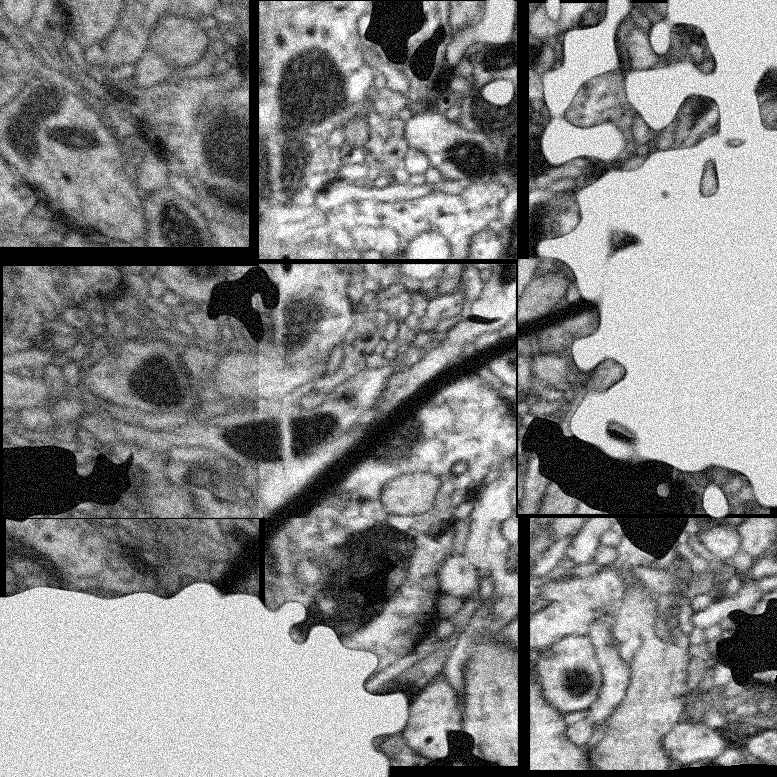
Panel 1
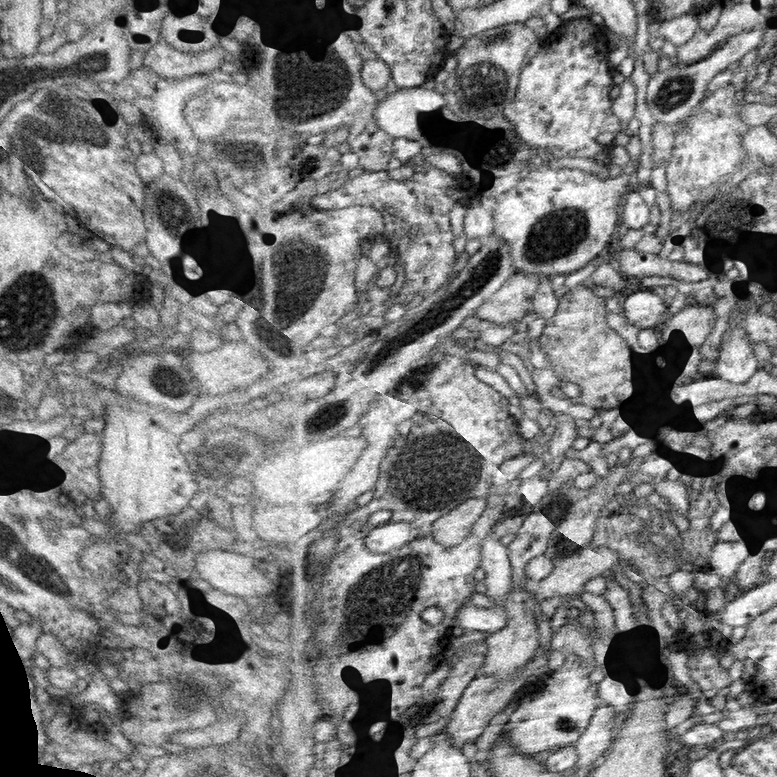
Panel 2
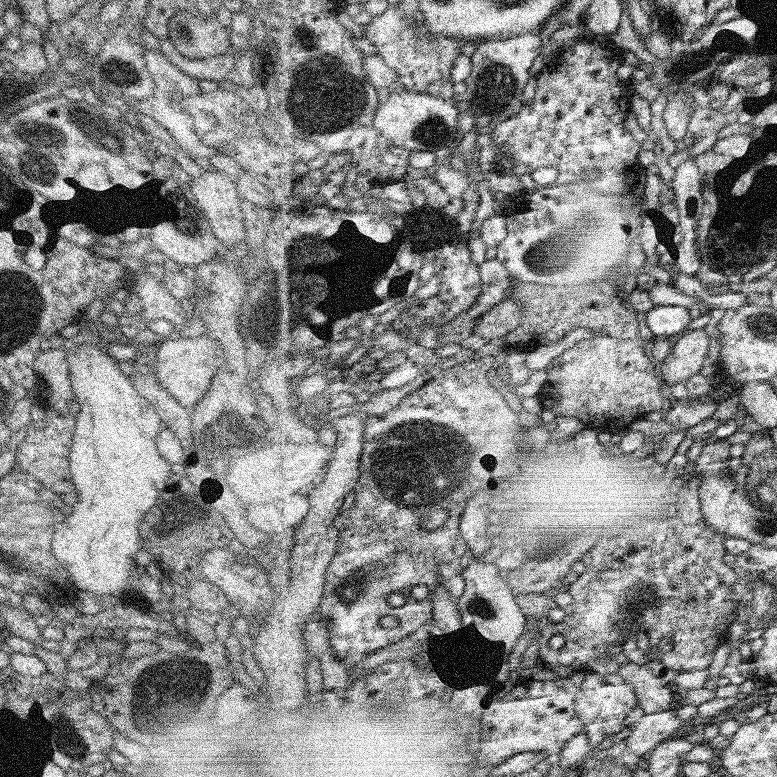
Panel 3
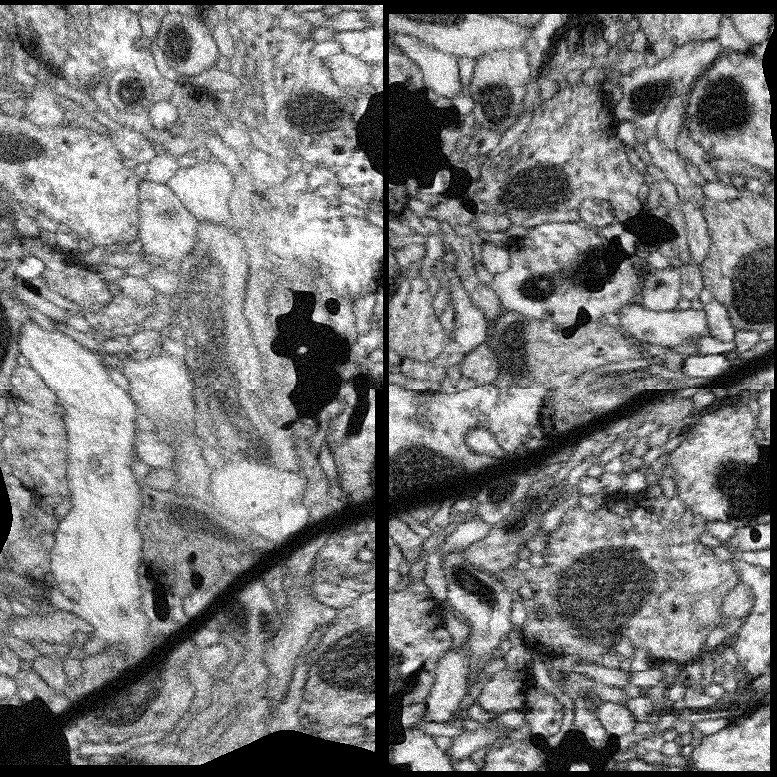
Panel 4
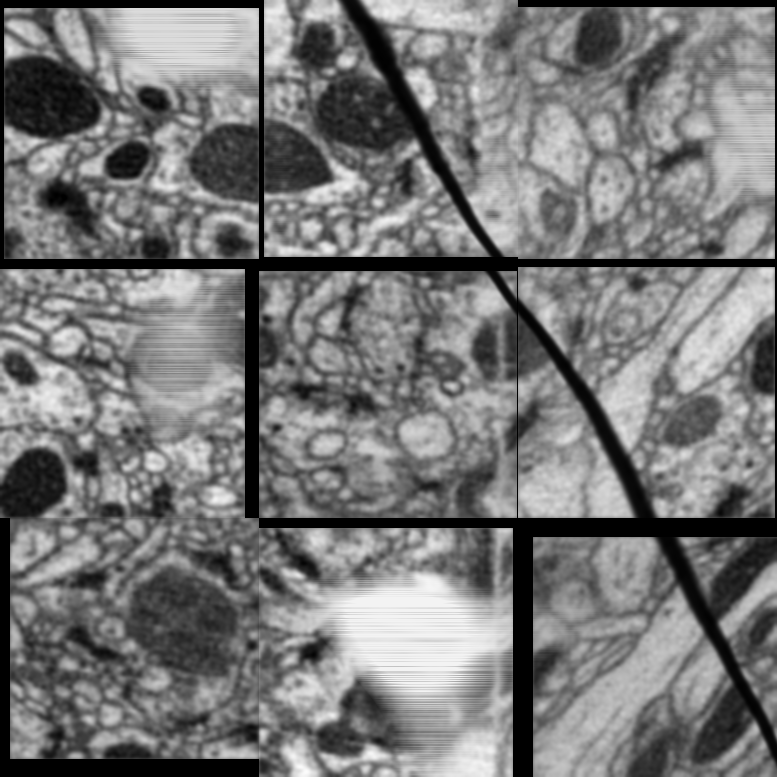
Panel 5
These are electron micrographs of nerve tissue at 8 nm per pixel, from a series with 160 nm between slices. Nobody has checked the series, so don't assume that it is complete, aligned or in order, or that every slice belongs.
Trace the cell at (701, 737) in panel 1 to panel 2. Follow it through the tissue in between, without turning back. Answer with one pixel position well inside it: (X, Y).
(706, 771)

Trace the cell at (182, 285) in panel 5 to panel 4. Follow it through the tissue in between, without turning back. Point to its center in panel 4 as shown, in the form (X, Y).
(656, 328)

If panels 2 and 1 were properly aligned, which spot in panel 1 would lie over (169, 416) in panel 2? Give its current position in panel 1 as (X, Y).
(155, 424)

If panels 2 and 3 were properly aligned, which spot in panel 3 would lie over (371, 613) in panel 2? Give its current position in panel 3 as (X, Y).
(356, 603)

